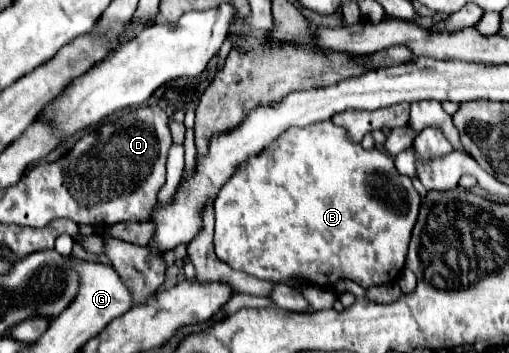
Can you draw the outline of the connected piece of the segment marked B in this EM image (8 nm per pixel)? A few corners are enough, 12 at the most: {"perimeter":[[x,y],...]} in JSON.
{"perimeter":[[331,120],[215,200],[215,254],[283,282],[397,280],[421,198]]}

